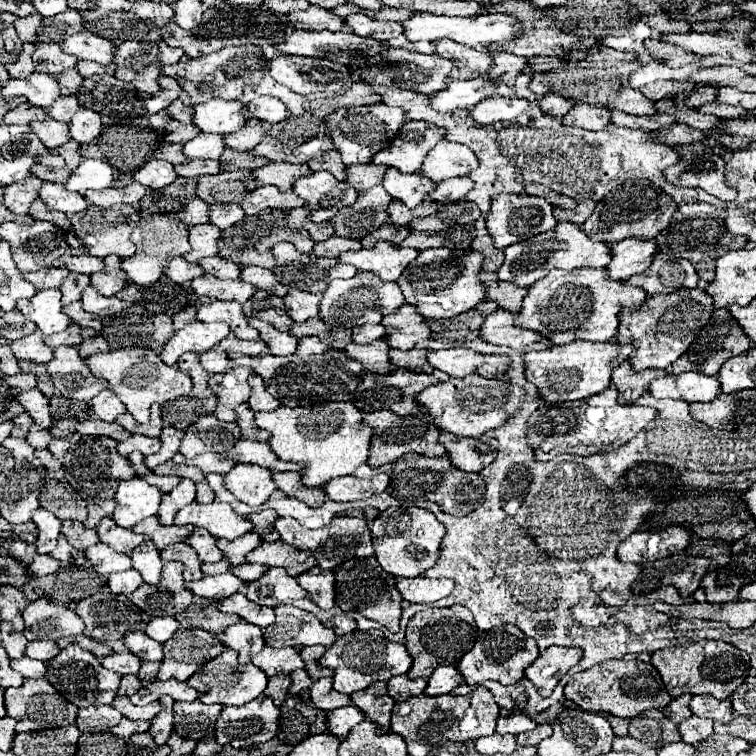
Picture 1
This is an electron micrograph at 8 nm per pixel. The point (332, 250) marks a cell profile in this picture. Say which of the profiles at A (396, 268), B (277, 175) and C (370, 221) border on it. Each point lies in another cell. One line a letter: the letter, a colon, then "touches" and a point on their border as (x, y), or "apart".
A: touches (346, 251)
B: apart
C: touches (347, 237)

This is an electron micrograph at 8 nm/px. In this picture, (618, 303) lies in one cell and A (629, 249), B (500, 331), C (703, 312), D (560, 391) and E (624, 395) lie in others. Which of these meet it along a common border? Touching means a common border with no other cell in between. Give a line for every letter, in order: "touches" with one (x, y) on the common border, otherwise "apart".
A: touches (611, 278)
B: touches (527, 328)
C: touches (621, 312)
D: touches (582, 340)
E: apart

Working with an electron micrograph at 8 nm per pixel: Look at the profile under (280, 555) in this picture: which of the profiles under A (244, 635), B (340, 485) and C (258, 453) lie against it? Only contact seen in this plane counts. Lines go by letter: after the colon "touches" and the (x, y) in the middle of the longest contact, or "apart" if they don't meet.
A: apart
B: apart
C: apart

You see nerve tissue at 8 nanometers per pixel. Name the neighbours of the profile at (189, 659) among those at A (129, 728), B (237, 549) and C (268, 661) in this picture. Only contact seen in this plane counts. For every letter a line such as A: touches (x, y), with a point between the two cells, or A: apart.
A: apart
B: apart
C: apart

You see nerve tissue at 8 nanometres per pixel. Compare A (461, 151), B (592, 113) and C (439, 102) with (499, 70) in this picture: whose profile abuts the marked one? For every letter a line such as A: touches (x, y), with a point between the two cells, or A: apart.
A: apart
B: apart
C: touches (490, 80)

